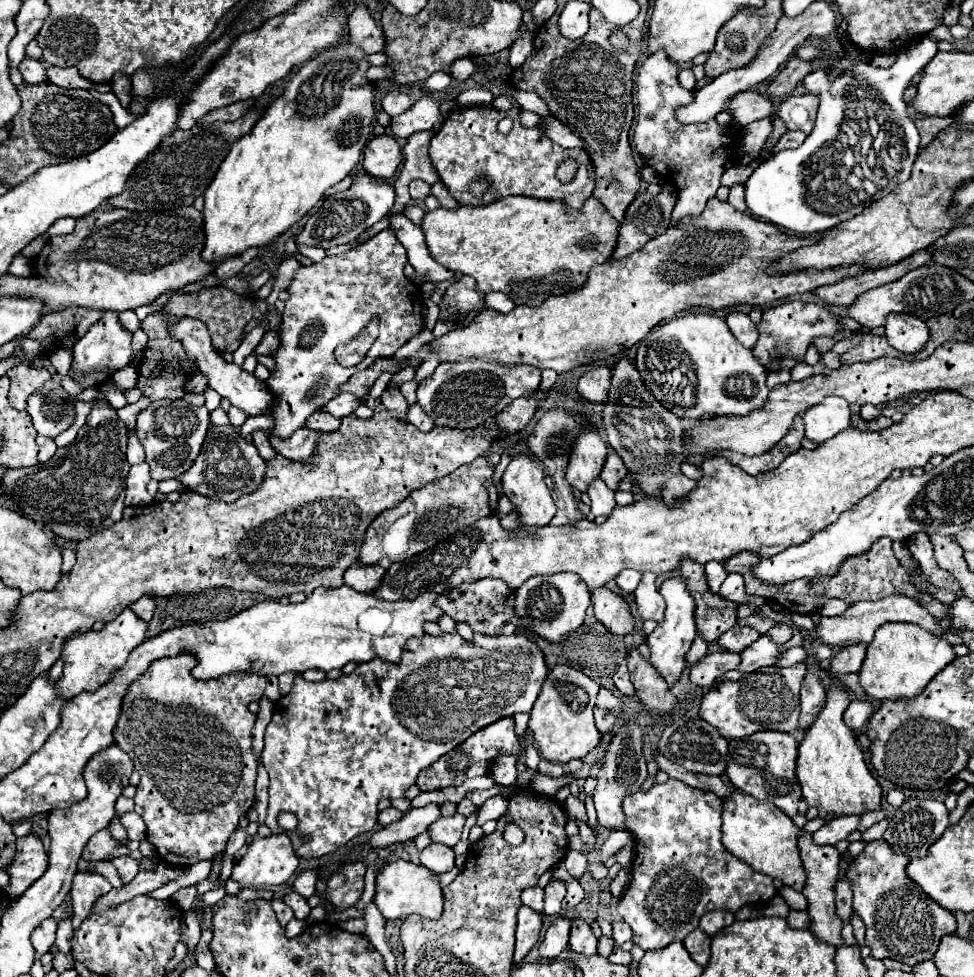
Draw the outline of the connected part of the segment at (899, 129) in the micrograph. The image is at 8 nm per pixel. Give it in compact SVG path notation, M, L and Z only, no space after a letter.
M926 35L912 41L904 51L900 51L896 55L894 65L888 69L872 67L870 61L858 61L856 67L842 71L842 75L834 81L828 79L828 69L824 67L808 73L802 85L810 93L820 97L814 131L806 137L806 141L800 147L770 155L752 173L752 177L746 183L746 203L750 213L778 227L790 229L798 235L822 233L846 219L856 217L866 207L870 207L876 199L882 199L892 189L896 189L898 183L906 181L912 173L912 165L920 149L920 137L914 121L908 119L906 115L906 103L902 97L910 79L916 73L920 73L936 53L938 53L938 41Z

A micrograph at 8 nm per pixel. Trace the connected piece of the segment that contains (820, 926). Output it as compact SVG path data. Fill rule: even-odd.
M802 831L800 837L800 855L804 861L804 869L806 869L806 887L804 887L804 897L808 899L808 915L812 917L812 935L818 937L824 943L830 943L834 947L842 947L844 941L840 937L840 929L842 929L842 921L836 915L836 907L834 907L834 885L836 885L836 877L838 877L838 861L840 861L840 853L836 851L836 847L816 847L812 843L812 835Z

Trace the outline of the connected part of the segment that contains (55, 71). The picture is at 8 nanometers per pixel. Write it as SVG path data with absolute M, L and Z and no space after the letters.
M48 67L46 69L48 81L56 83L58 87L72 87L72 89L96 89L96 91L110 91L111 87L108 83L92 83L86 77L82 77L78 73L76 67Z

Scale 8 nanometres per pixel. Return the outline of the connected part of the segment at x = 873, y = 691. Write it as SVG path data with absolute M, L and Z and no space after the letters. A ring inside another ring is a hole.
M886 623L874 633L874 641L866 649L864 663L858 671L858 683L868 697L878 701L910 699L916 697L926 683L954 659L956 653L946 639L912 623Z

